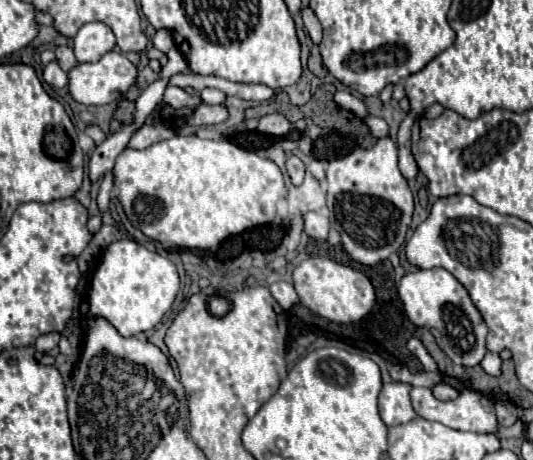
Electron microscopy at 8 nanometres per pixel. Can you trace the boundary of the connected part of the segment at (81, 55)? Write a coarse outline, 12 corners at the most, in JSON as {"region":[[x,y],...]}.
{"region":[[101,22],[85,24],[73,50],[79,64],[97,62],[115,48],[115,36]]}

